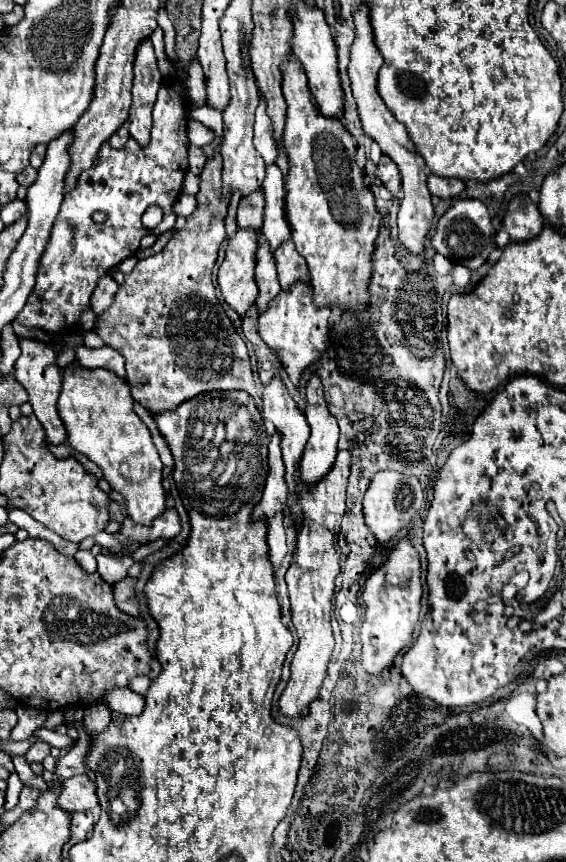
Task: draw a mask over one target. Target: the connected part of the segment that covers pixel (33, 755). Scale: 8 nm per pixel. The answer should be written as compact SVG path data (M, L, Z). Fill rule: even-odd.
M36 742L36 744L28 750L26 760L28 760L28 762L42 762L48 754L50 754L50 746L48 746L46 742Z

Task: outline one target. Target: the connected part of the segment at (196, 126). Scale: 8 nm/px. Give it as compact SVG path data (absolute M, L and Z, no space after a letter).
M188 122L188 138L190 138L190 144L194 146L208 146L214 142L214 132L206 126L202 126L200 122Z

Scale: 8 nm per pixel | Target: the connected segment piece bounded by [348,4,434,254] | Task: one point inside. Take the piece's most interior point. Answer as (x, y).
(415, 216)

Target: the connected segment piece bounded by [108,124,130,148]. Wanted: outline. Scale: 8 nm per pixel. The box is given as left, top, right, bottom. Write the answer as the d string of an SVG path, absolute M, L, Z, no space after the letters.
M122 124L122 126L120 126L120 128L110 136L108 142L110 142L112 148L120 148L122 144L126 144L128 136L130 136L130 134L128 134L128 124Z

